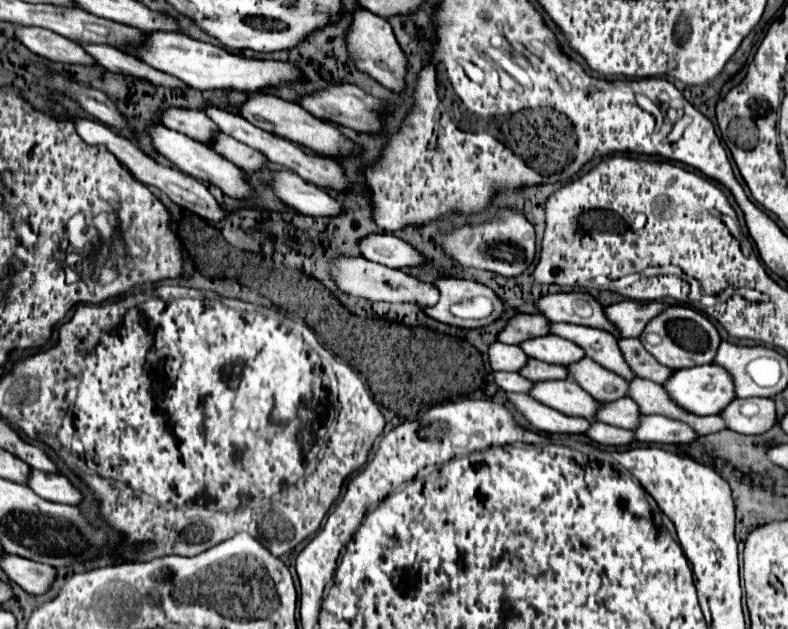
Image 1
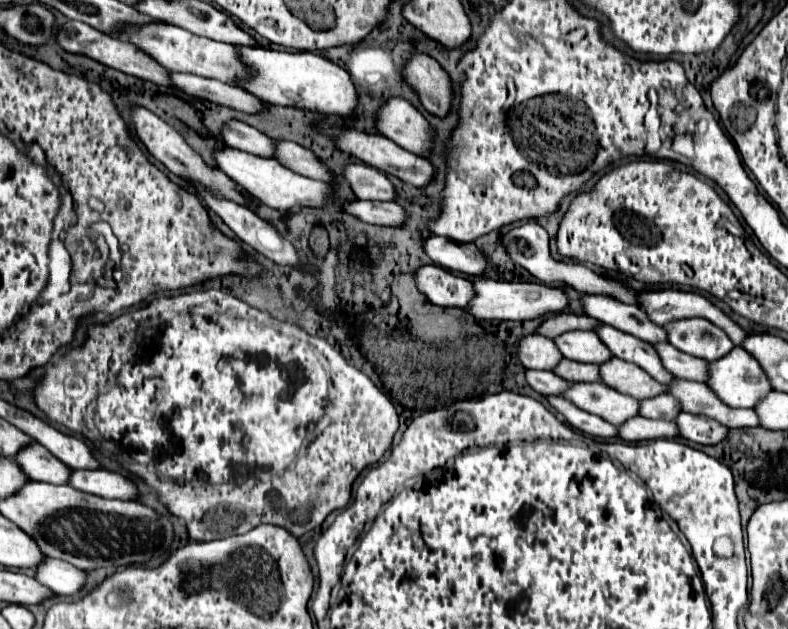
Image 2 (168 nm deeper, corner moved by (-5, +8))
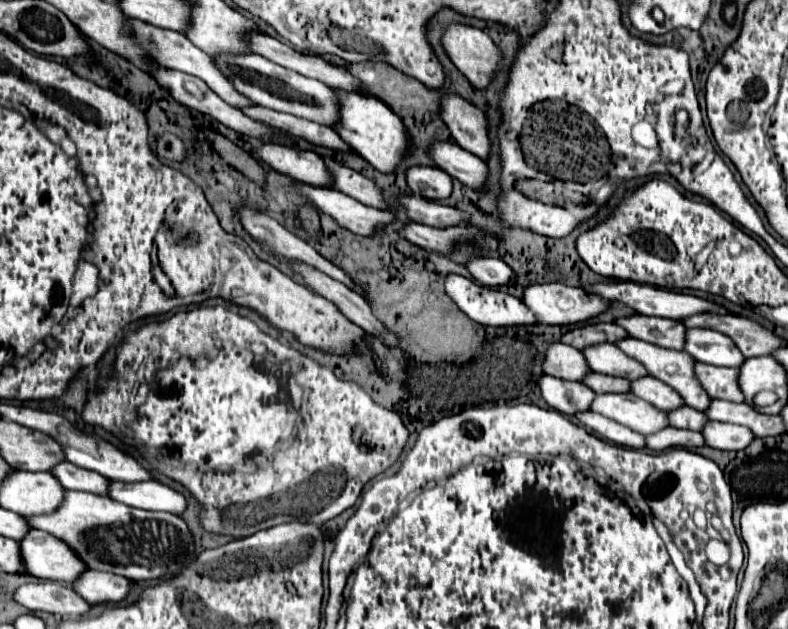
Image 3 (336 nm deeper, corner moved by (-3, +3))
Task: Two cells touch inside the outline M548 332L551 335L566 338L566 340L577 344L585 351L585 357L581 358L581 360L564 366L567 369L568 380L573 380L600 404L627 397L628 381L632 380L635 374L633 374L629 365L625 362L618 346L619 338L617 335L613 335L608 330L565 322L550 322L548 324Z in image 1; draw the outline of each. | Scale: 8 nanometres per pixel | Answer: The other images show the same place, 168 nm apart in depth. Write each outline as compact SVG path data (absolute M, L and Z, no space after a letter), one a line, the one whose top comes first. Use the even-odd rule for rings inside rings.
M550 322L548 332L577 344L585 351L585 357L591 358L607 371L621 376L624 380L629 381L635 377L618 346L619 338L612 332L565 322Z
M583 357L564 368L567 369L568 380L573 380L600 404L627 397L628 380L607 371L591 358Z

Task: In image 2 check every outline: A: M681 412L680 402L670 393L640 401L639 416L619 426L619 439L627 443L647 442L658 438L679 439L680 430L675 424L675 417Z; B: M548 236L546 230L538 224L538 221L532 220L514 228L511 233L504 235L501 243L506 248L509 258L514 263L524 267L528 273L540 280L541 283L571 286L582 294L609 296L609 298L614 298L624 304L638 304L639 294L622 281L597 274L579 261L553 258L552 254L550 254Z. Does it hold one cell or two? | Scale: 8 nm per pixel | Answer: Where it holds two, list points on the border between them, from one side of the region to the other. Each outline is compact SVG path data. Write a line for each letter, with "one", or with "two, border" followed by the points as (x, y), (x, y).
A: two, border (639, 416), (657, 418), (674, 421)
B: one

